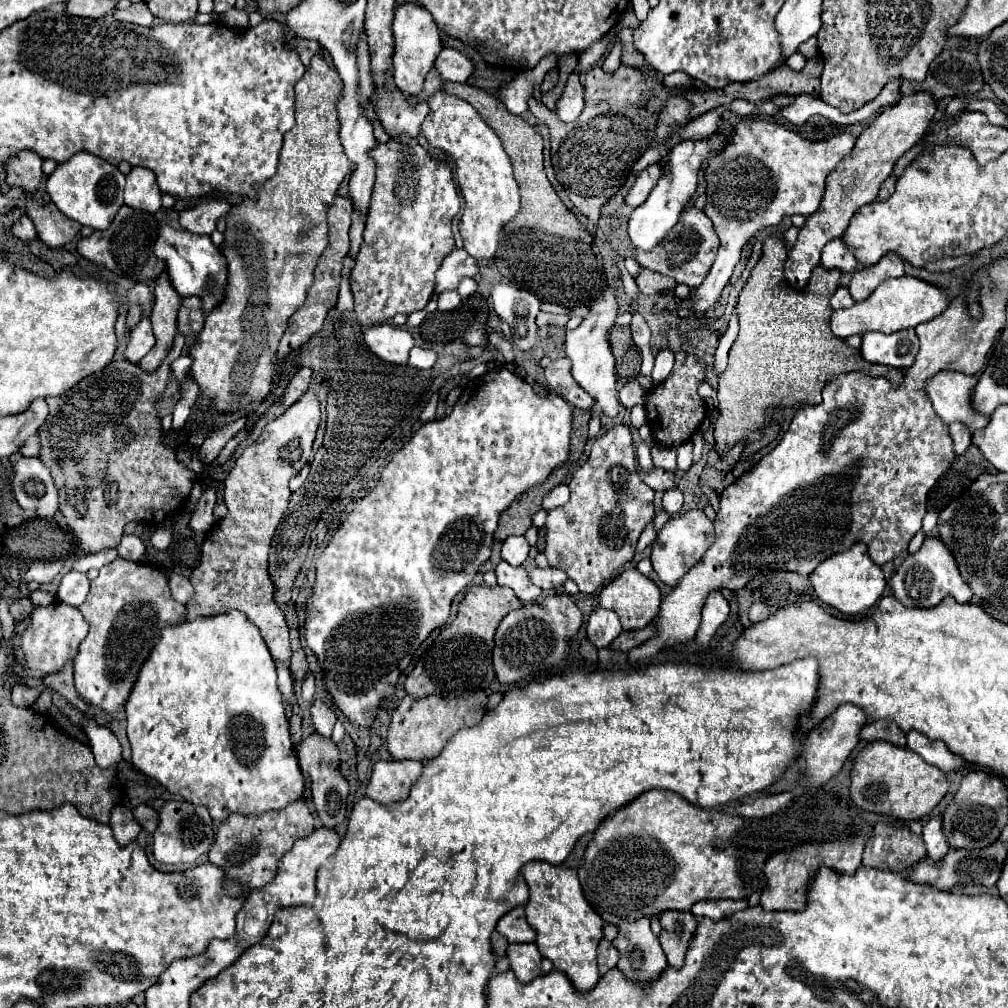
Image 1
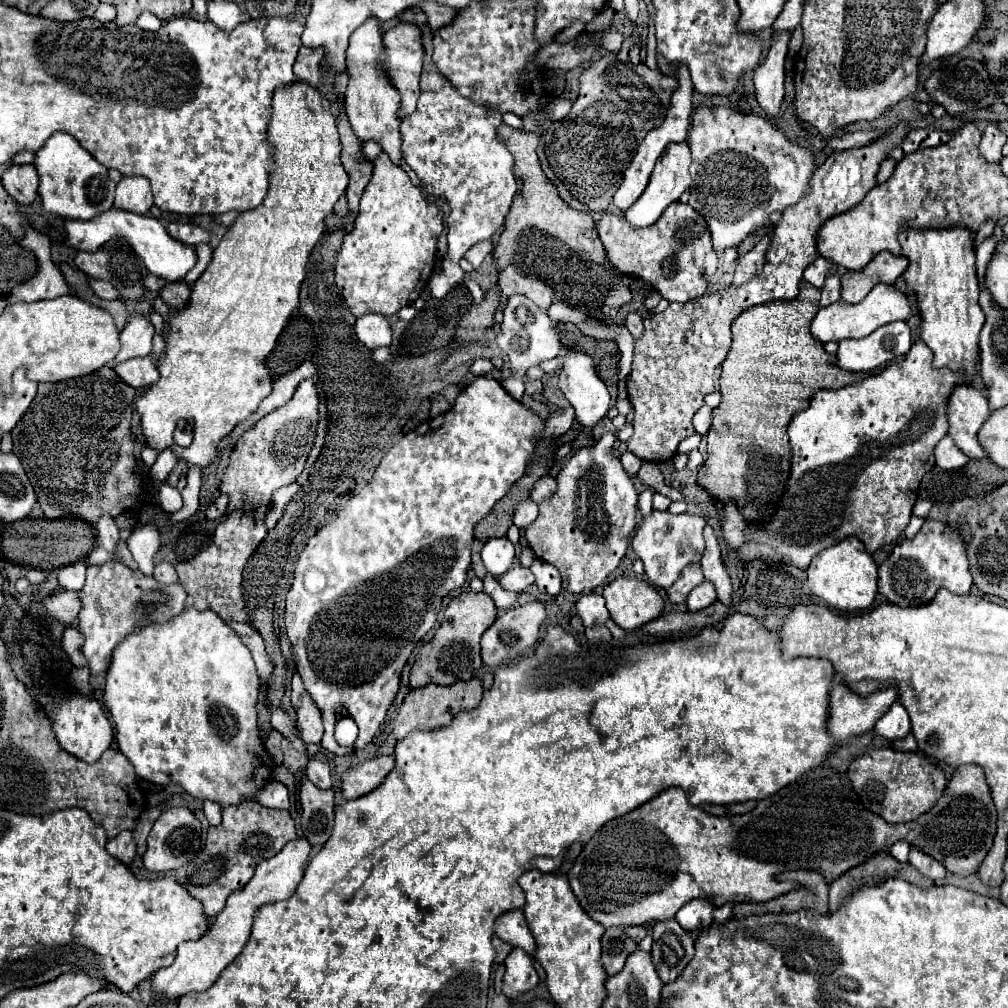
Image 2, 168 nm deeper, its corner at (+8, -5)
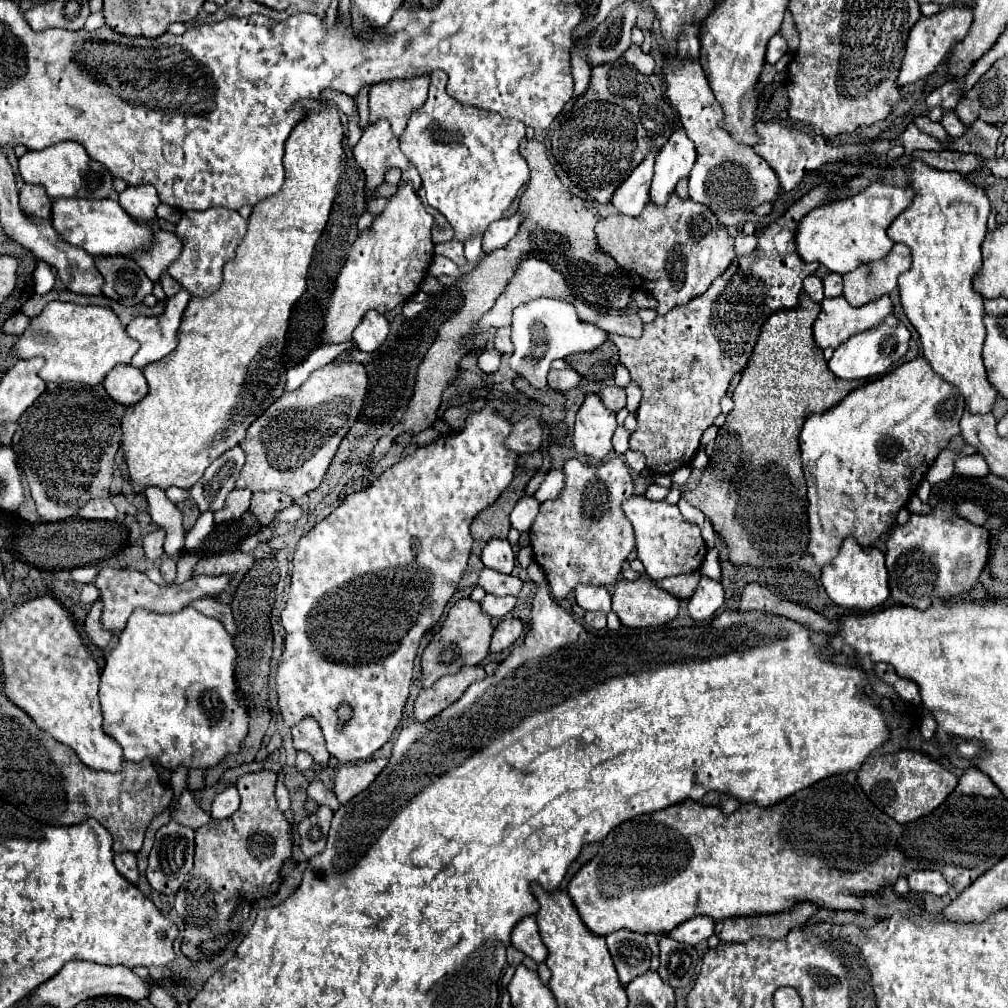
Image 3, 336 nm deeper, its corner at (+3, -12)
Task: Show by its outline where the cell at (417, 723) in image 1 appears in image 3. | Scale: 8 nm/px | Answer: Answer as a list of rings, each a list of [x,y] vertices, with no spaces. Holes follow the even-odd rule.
[[[481,665],[463,667],[455,675],[441,677],[433,687],[423,689],[417,695],[415,707],[413,707],[415,721],[429,721],[431,717],[439,715],[445,707],[449,707],[453,701],[457,701],[459,695],[465,693],[465,689],[469,685],[473,685],[481,679],[485,679],[485,671]]]

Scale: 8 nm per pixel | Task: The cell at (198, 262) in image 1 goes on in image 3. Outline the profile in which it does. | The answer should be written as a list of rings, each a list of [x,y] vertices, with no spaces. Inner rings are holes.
[[[57,199],[53,201],[53,229],[59,239],[87,251],[91,257],[103,255],[131,255],[149,251],[153,245],[153,229],[149,225],[137,223],[129,213],[121,209],[115,199],[87,201],[87,199]]]

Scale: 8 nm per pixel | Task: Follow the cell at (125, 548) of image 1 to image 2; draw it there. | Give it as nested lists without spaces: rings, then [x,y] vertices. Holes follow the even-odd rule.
[[[102,514],[98,518],[96,530],[98,530],[98,542],[96,544],[102,546],[108,552],[114,552],[116,550],[116,542],[120,540],[120,532],[118,532],[118,526],[114,524],[114,518],[110,514]]]

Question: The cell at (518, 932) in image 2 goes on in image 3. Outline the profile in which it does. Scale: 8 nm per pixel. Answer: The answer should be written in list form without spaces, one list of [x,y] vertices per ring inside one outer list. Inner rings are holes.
[[[525,917],[515,925],[515,929],[511,931],[511,945],[535,963],[543,963],[547,957],[547,947],[539,937],[535,917]]]

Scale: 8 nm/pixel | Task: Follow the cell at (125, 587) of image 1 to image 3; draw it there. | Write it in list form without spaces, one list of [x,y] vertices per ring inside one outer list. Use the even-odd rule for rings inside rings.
[[[107,565],[99,569],[97,579],[95,579],[95,587],[101,593],[101,603],[103,603],[101,623],[103,623],[103,629],[111,631],[113,635],[119,635],[125,629],[125,623],[135,609],[147,609],[153,613],[177,613],[199,597],[221,593],[223,589],[227,589],[227,585],[229,585],[229,579],[225,575],[221,577],[197,575],[181,585],[157,585],[139,571],[129,571],[129,569],[121,571],[121,569],[113,569]]]

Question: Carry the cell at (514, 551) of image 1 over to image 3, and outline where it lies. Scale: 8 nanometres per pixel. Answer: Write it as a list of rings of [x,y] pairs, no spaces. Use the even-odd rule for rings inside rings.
[[[491,539],[487,541],[483,553],[483,565],[495,569],[499,573],[511,573],[515,567],[515,553],[507,539]]]

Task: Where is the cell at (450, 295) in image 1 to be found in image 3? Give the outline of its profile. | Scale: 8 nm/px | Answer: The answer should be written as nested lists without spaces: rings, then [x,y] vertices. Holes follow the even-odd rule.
[[[449,241],[449,243],[443,243],[443,245],[435,245],[435,253],[439,255],[445,255],[449,257],[453,263],[457,263],[459,267],[463,267],[467,261],[465,261],[465,255],[463,255],[463,243],[459,241]]]

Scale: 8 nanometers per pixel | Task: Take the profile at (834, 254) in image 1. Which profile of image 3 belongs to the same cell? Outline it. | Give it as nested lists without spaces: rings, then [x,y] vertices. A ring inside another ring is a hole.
[[[809,275],[805,281],[803,281],[803,289],[809,293],[809,297],[817,303],[823,301],[823,281],[817,277],[817,275]]]

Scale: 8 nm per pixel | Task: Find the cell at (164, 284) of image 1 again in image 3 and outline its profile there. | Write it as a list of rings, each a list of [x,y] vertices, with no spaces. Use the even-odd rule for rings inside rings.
[[[131,365],[113,367],[113,371],[109,371],[109,375],[105,377],[103,385],[117,403],[125,405],[133,405],[149,393],[149,385],[143,371]]]

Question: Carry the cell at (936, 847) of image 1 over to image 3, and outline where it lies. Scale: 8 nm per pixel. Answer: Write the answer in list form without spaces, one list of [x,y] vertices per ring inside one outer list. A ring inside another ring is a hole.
[[[913,871],[909,875],[909,887],[913,893],[945,895],[949,889],[949,883],[945,883],[945,877],[937,871]]]

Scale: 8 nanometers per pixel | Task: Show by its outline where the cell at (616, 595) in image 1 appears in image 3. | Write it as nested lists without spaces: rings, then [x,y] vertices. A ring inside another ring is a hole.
[[[619,581],[613,593],[613,613],[619,617],[623,627],[643,629],[659,627],[669,623],[679,611],[679,599],[671,593],[655,587],[655,583]]]

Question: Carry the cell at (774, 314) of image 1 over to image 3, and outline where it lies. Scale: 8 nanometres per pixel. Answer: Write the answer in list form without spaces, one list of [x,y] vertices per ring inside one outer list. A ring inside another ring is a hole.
[[[805,291],[795,309],[775,311],[761,327],[759,339],[753,347],[751,359],[741,373],[741,381],[733,391],[733,411],[725,425],[719,427],[713,455],[703,471],[703,479],[695,491],[682,494],[693,507],[701,509],[711,519],[715,531],[721,533],[729,547],[729,559],[737,565],[753,567],[781,567],[795,563],[807,545],[807,487],[799,457],[799,431],[811,413],[821,413],[837,405],[849,391],[861,387],[865,381],[837,379],[823,359],[823,351],[813,341],[813,323],[821,313],[821,305],[813,303]]]

